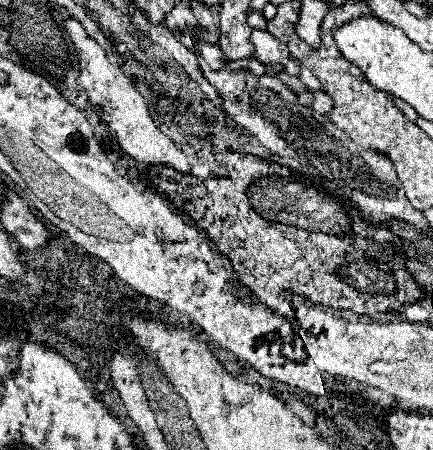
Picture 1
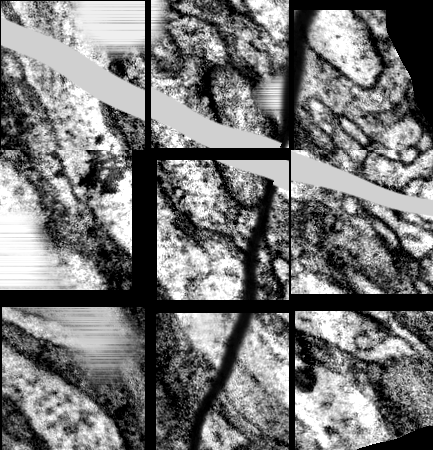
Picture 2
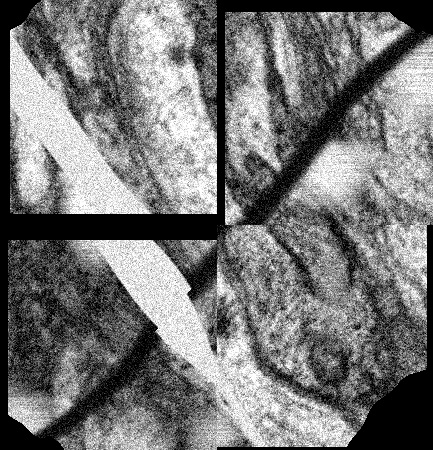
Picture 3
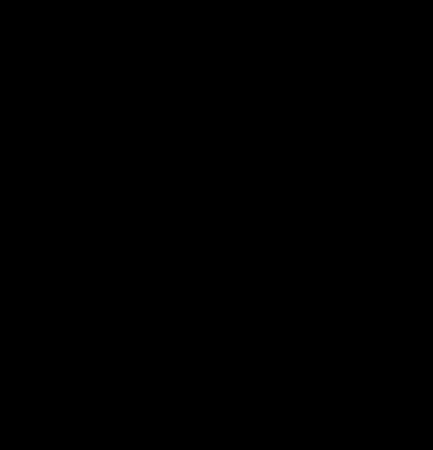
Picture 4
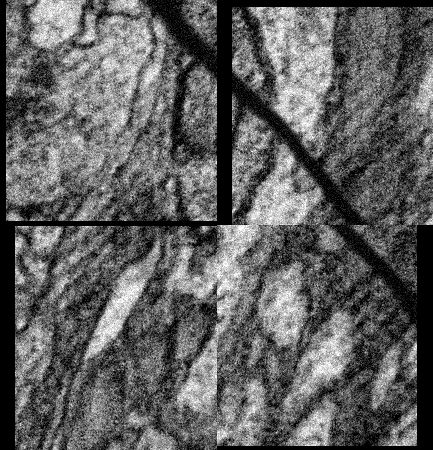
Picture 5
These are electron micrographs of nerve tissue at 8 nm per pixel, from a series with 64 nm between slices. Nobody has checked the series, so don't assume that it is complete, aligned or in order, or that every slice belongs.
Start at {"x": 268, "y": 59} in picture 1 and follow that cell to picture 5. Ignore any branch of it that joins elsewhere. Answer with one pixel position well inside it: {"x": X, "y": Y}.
{"x": 46, "y": 236}

